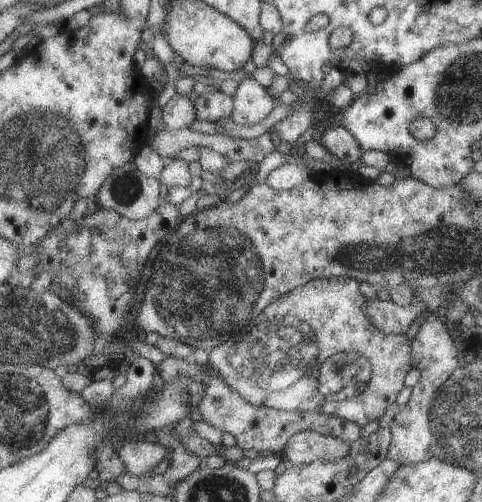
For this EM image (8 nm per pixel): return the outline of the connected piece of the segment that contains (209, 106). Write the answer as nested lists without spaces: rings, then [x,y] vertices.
[[[231,89],[210,91],[200,95],[195,101],[197,120],[216,122],[232,116],[235,109],[235,100]]]

